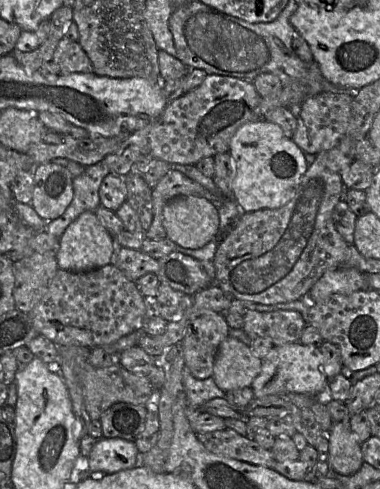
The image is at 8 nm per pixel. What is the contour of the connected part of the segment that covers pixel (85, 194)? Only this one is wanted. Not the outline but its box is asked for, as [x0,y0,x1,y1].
[45,162,110,238]

